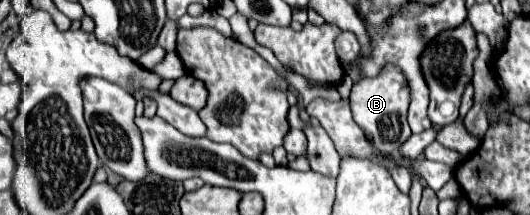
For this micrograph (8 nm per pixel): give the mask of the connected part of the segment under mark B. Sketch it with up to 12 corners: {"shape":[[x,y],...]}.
{"shape":[[396,65],[360,79],[354,121],[394,155],[410,137],[408,79]]}

